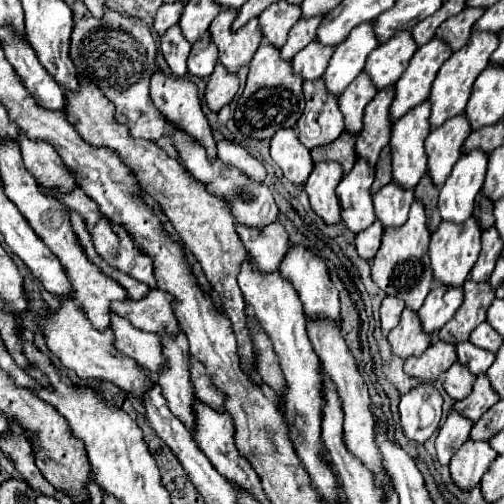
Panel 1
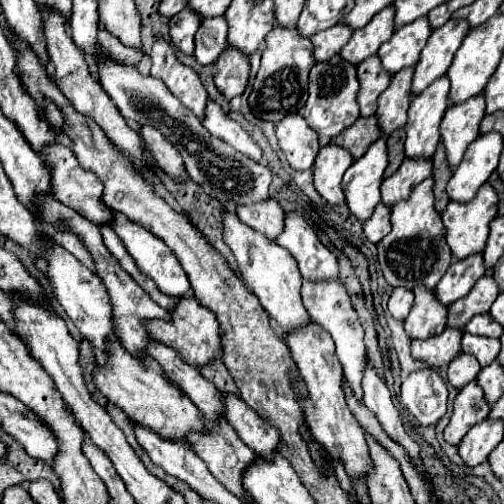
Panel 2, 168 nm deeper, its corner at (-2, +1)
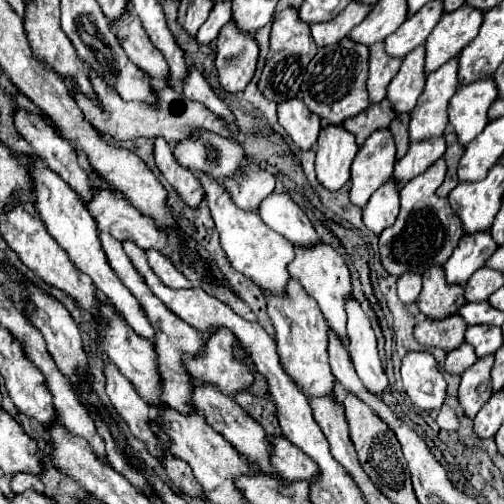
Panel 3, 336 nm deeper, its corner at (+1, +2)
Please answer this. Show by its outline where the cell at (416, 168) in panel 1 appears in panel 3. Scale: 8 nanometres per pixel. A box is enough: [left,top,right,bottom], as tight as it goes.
[409,58,457,142]

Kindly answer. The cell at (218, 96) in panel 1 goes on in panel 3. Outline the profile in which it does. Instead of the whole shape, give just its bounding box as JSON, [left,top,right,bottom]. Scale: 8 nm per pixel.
[215,22,259,92]

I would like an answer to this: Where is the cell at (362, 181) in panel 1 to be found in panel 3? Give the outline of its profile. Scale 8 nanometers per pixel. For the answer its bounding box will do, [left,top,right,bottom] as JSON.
[349,130,395,208]

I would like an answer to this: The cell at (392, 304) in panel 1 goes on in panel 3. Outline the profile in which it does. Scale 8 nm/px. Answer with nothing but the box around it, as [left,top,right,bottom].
[397,274,421,306]

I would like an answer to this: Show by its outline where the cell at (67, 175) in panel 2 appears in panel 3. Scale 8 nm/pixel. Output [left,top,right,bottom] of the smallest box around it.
[85,186,179,256]

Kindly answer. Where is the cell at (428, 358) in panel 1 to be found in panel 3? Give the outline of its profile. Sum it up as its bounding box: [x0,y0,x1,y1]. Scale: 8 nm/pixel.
[415,314,467,352]

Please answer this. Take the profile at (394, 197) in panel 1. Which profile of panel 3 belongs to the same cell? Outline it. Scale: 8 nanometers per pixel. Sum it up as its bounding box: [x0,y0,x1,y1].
[393,138,445,184]

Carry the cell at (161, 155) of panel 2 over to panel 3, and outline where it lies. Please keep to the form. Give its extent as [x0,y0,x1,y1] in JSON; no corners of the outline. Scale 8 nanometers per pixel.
[153,138,203,206]

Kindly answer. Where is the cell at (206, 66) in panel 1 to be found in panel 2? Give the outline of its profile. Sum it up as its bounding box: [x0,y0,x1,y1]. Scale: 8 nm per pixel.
[194,17,228,65]

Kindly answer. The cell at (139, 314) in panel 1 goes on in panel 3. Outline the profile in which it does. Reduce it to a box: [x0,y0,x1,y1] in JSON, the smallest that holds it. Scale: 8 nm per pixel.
[181,328,253,396]

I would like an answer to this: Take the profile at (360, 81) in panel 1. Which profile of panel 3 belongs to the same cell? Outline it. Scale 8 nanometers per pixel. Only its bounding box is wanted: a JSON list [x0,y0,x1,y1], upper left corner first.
[367,42,401,102]

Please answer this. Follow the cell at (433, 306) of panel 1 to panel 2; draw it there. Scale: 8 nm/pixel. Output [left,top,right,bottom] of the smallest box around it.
[434,253,486,305]

